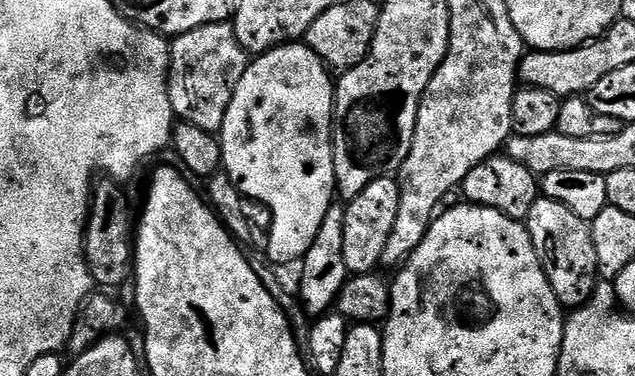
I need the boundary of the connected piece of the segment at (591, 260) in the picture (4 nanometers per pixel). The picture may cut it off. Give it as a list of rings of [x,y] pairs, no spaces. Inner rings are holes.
[[[540,196],[530,208],[526,225],[530,232],[530,240],[534,244],[534,252],[556,297],[564,304],[576,301],[579,303],[585,297],[584,289],[593,285],[591,274],[597,273],[594,240],[589,223],[574,216],[570,208]]]

